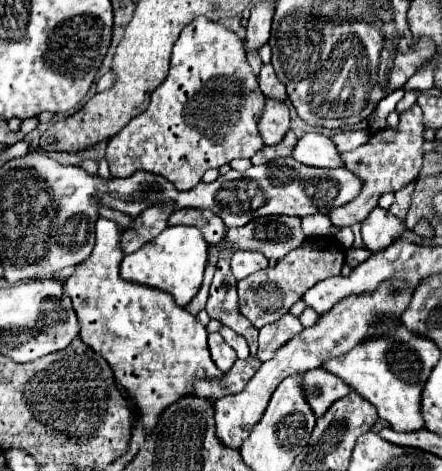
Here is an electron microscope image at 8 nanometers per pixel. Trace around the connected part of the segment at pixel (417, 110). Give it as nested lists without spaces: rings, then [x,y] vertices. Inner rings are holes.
[[[413,105],[409,111],[399,115],[399,125],[395,129],[381,129],[371,135],[367,145],[361,145],[349,153],[343,153],[347,169],[353,171],[363,181],[363,189],[361,189],[359,197],[355,197],[351,203],[347,203],[339,209],[331,209],[331,213],[329,213],[331,223],[339,225],[339,227],[351,227],[353,223],[363,221],[367,217],[367,213],[371,213],[371,209],[377,207],[379,195],[395,193],[395,191],[403,189],[405,185],[409,185],[411,181],[415,181],[417,173],[421,169],[421,163],[423,163],[423,155],[421,155],[423,143],[425,141],[423,141],[421,107]]]

